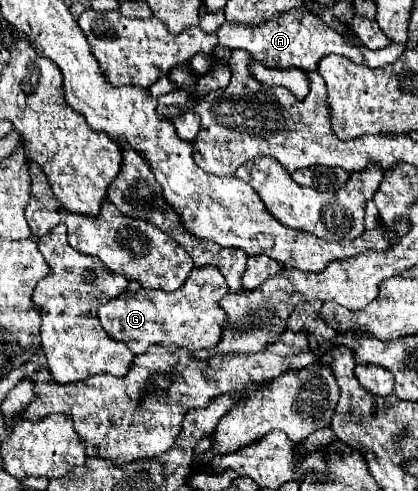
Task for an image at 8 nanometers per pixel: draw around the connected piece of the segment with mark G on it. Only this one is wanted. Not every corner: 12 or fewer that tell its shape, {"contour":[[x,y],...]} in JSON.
{"contour":[[192,269],[174,293],[138,289],[100,305],[104,331],[134,355],[150,345],[212,349],[228,293]]}

